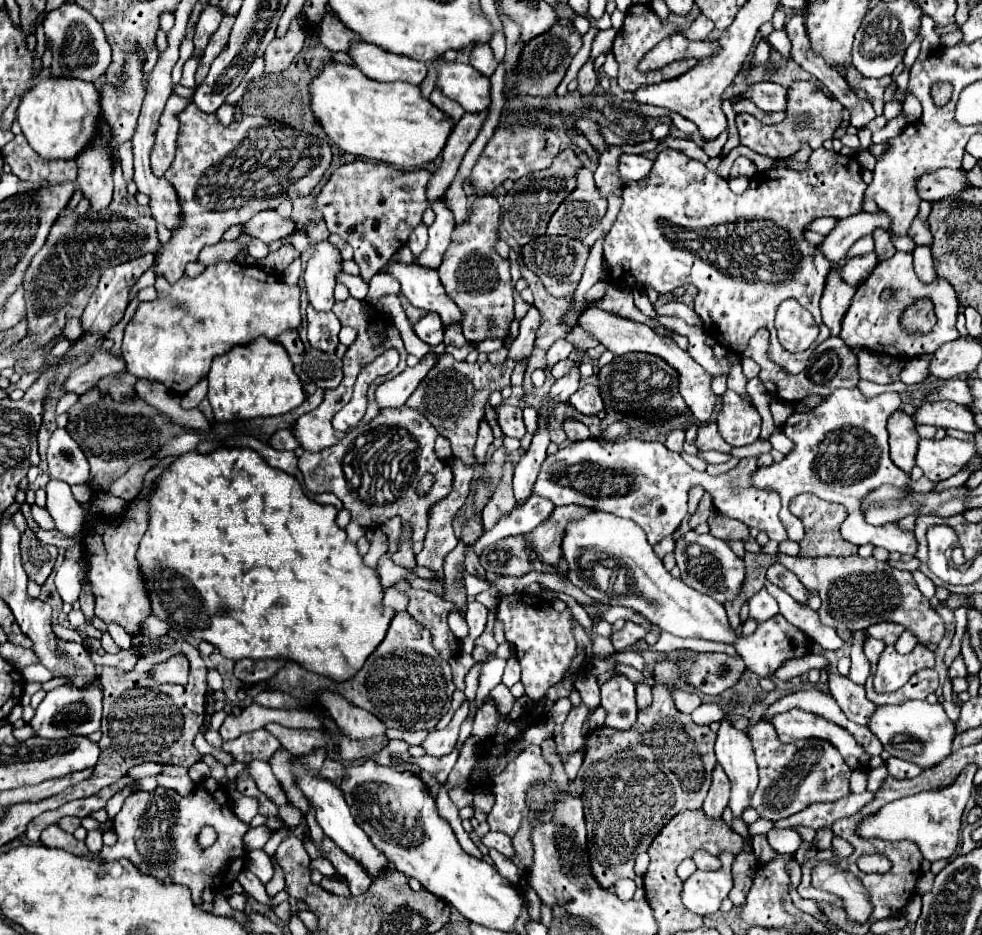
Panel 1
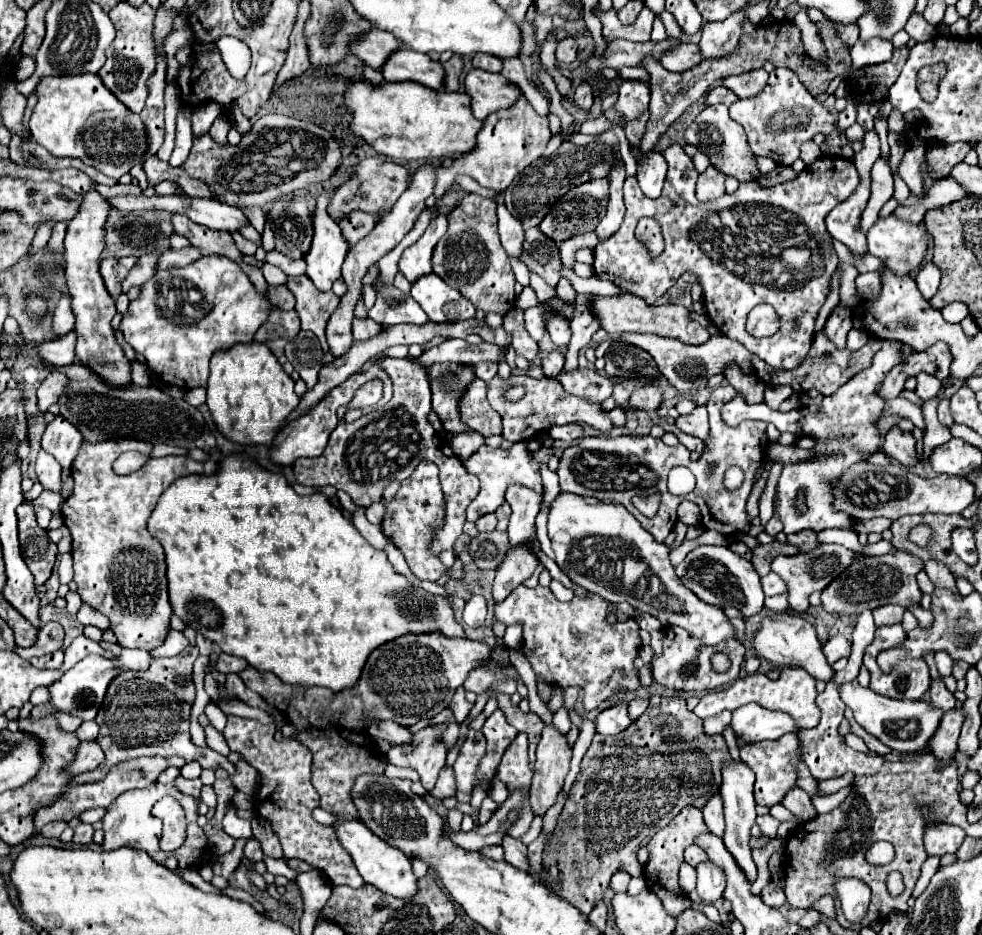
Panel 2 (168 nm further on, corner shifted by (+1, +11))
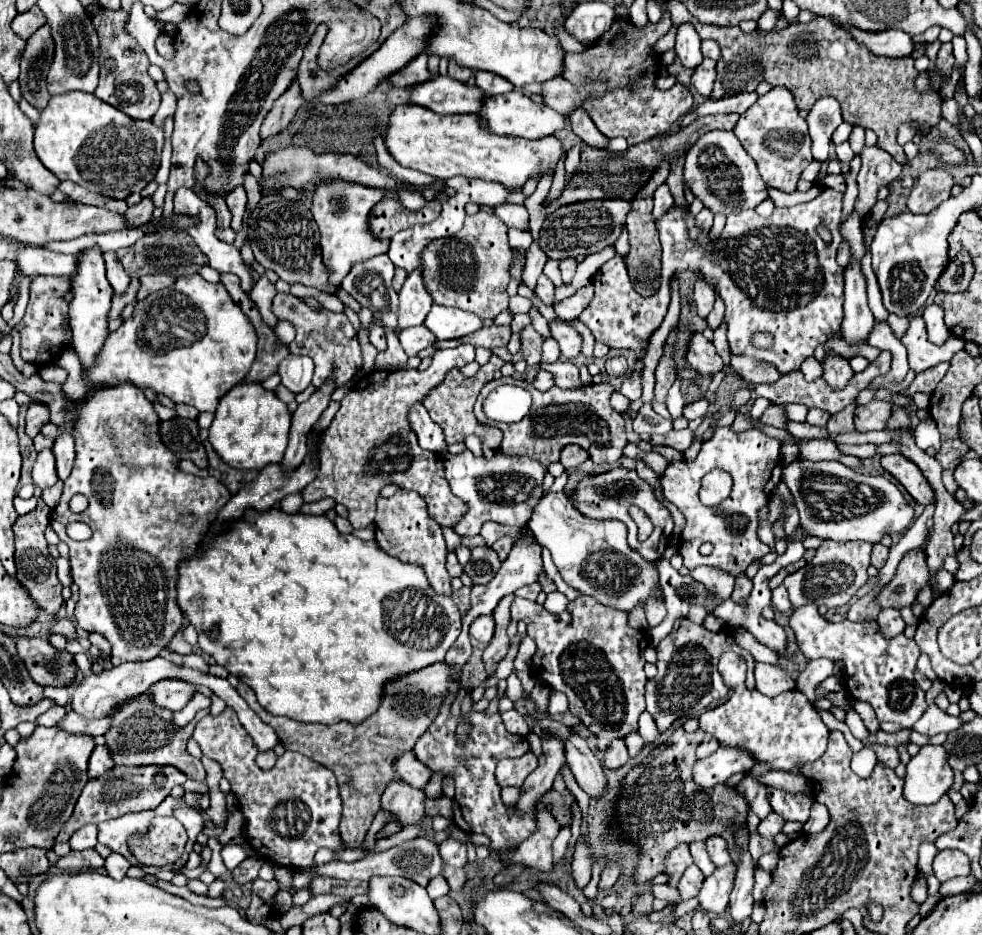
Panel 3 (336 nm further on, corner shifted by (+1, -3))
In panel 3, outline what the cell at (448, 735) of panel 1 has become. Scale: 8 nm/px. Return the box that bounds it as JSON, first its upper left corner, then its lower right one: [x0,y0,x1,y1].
[381,779,427,825]

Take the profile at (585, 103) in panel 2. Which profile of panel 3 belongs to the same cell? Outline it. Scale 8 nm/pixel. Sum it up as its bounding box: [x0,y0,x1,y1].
[569,107,607,149]

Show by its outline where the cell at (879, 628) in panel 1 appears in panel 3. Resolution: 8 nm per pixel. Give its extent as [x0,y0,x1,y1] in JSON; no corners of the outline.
[877,609,905,639]

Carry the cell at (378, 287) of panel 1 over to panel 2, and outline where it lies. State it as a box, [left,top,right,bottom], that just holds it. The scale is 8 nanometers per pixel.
[399,215,447,283]

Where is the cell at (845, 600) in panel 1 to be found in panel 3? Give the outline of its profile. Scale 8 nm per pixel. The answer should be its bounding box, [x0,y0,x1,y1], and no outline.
[875,549,929,609]

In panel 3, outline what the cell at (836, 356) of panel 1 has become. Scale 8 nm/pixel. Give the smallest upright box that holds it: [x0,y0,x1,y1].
[753,351,891,415]

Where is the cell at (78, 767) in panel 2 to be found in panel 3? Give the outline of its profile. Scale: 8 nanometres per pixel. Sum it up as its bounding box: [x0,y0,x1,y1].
[87,745,113,779]

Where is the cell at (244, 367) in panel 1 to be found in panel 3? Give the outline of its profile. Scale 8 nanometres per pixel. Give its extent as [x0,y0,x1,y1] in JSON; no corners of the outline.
[209,383,291,469]

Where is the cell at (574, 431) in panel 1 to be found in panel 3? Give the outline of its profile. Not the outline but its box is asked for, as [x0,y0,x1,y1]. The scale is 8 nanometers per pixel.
[561,445,589,469]

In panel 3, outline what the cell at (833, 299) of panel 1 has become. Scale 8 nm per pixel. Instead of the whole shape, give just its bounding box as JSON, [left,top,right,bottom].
[823,355,853,389]

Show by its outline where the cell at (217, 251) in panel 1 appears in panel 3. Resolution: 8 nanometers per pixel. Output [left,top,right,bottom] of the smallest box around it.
[137,275,175,299]

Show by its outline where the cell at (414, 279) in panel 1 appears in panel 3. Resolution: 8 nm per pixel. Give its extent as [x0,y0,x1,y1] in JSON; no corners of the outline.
[423,305,481,339]

